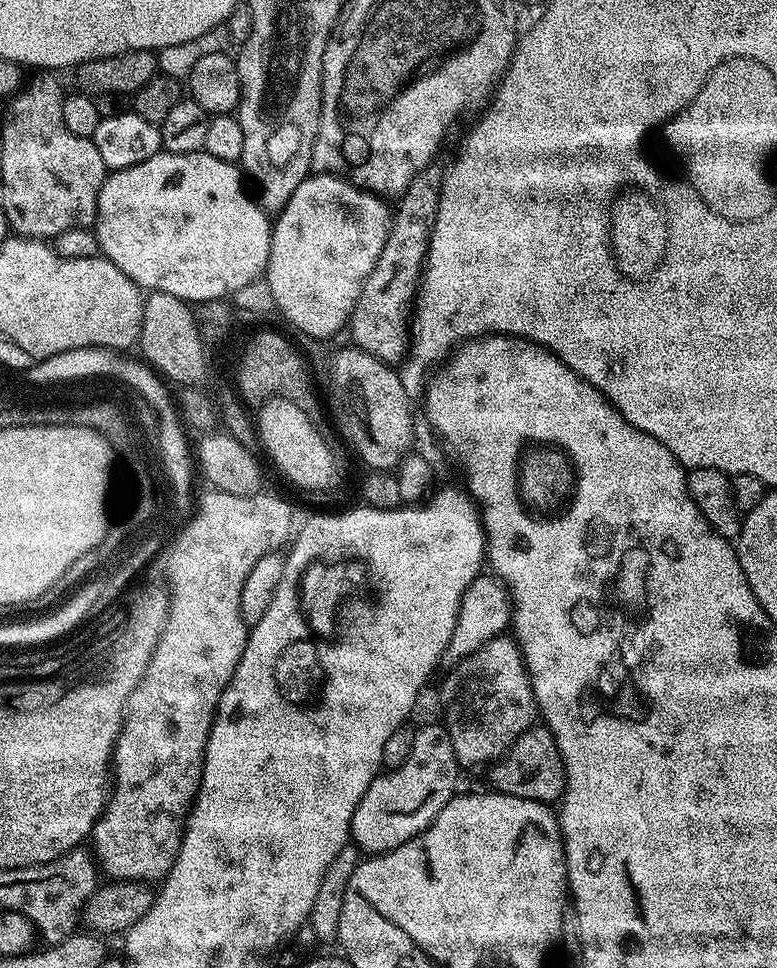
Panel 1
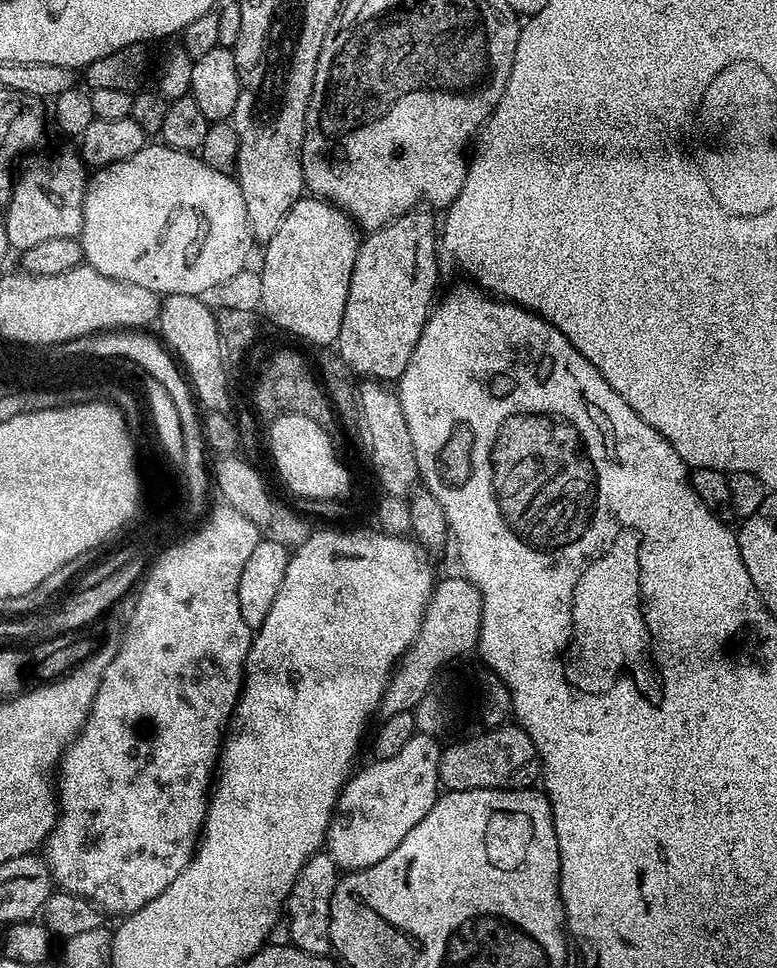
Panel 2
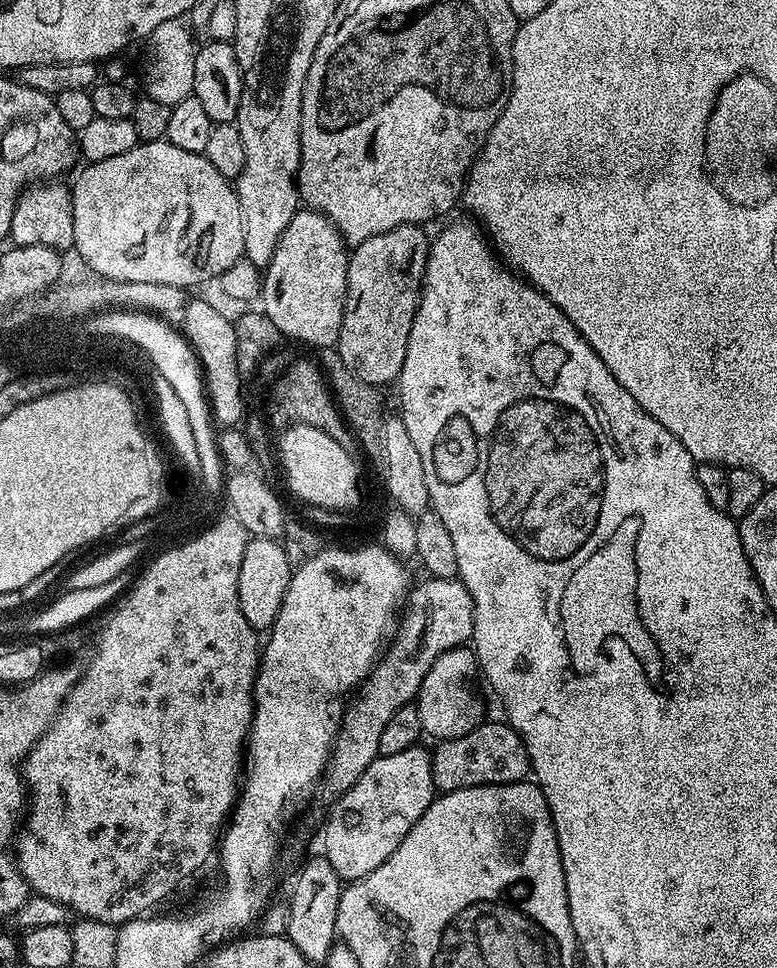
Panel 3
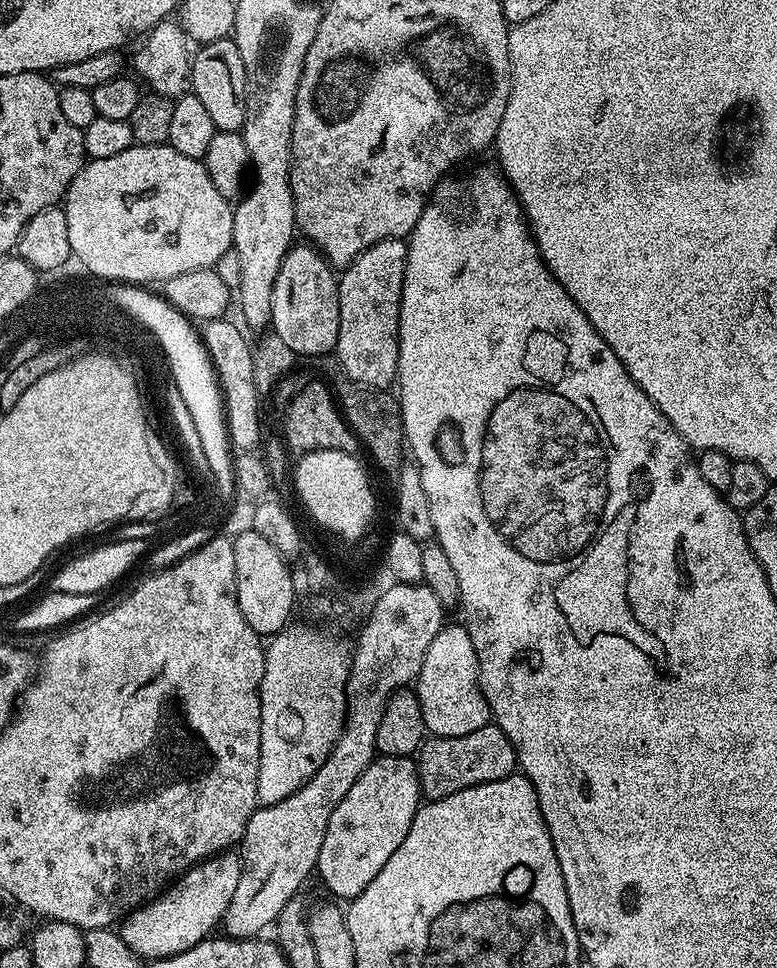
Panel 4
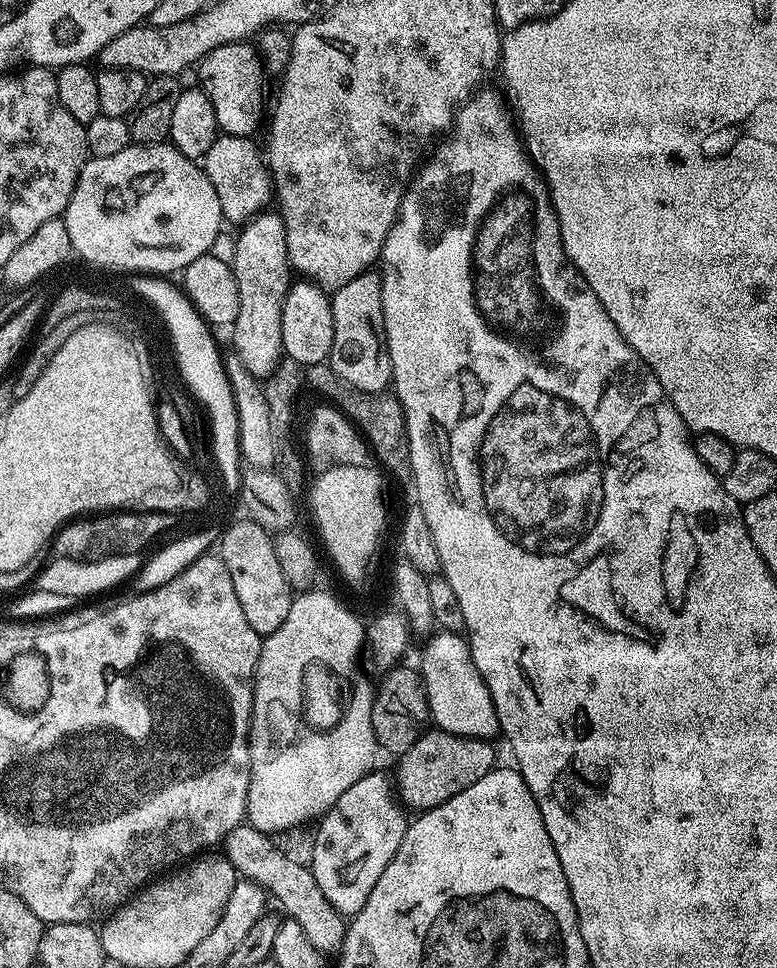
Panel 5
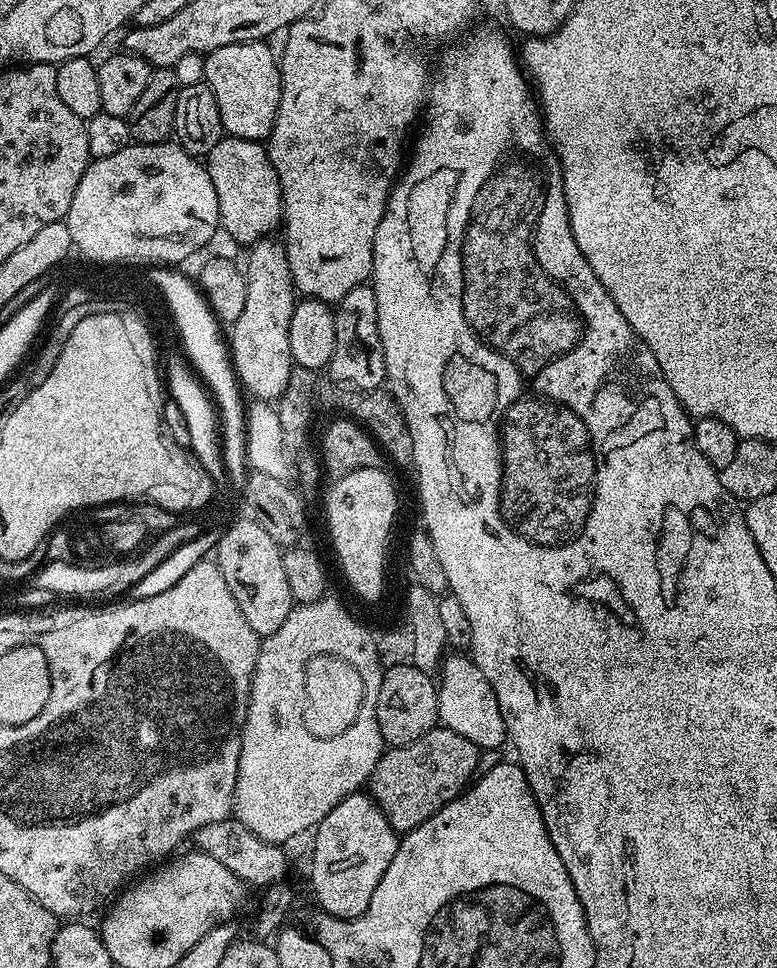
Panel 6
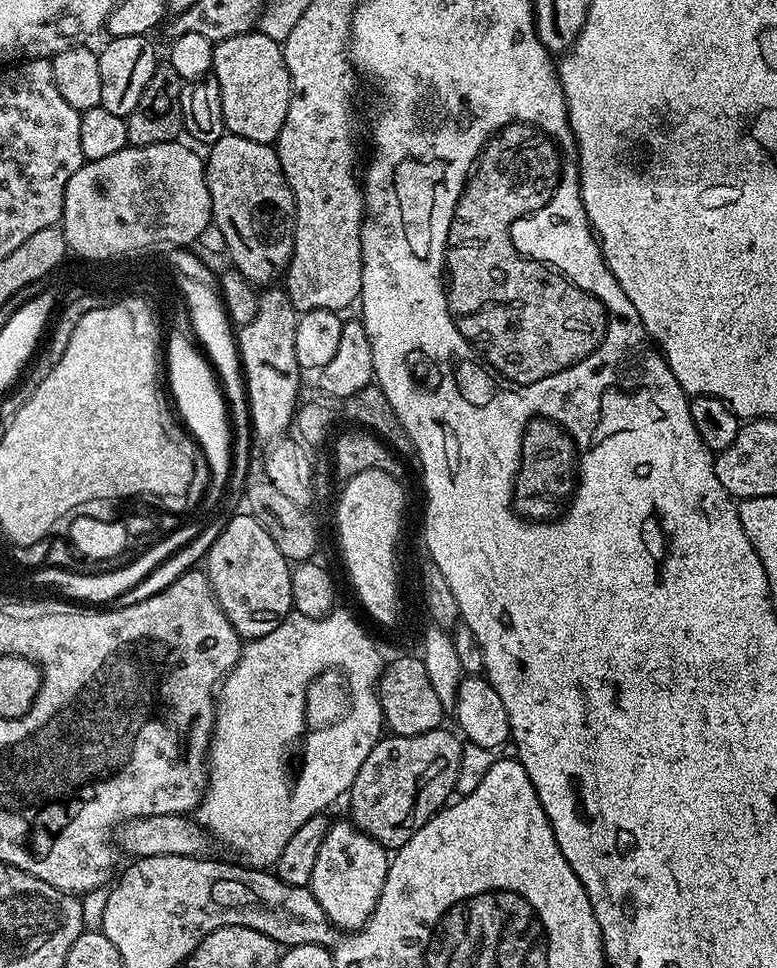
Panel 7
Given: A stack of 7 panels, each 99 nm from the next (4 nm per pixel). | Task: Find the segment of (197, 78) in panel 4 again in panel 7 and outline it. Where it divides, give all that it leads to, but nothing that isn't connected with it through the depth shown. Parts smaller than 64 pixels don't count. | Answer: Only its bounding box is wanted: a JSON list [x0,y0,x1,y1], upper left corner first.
[211,30,290,145]

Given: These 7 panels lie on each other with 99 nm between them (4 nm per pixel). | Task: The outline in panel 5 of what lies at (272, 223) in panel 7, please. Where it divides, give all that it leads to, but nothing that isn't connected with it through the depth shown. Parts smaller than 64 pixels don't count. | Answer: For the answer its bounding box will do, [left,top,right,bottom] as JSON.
[202,135,274,222]

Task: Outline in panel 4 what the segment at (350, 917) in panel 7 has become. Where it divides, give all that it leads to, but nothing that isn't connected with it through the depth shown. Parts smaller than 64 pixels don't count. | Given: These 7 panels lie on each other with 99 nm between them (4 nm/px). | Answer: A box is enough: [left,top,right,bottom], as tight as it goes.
[316,756,422,902]

